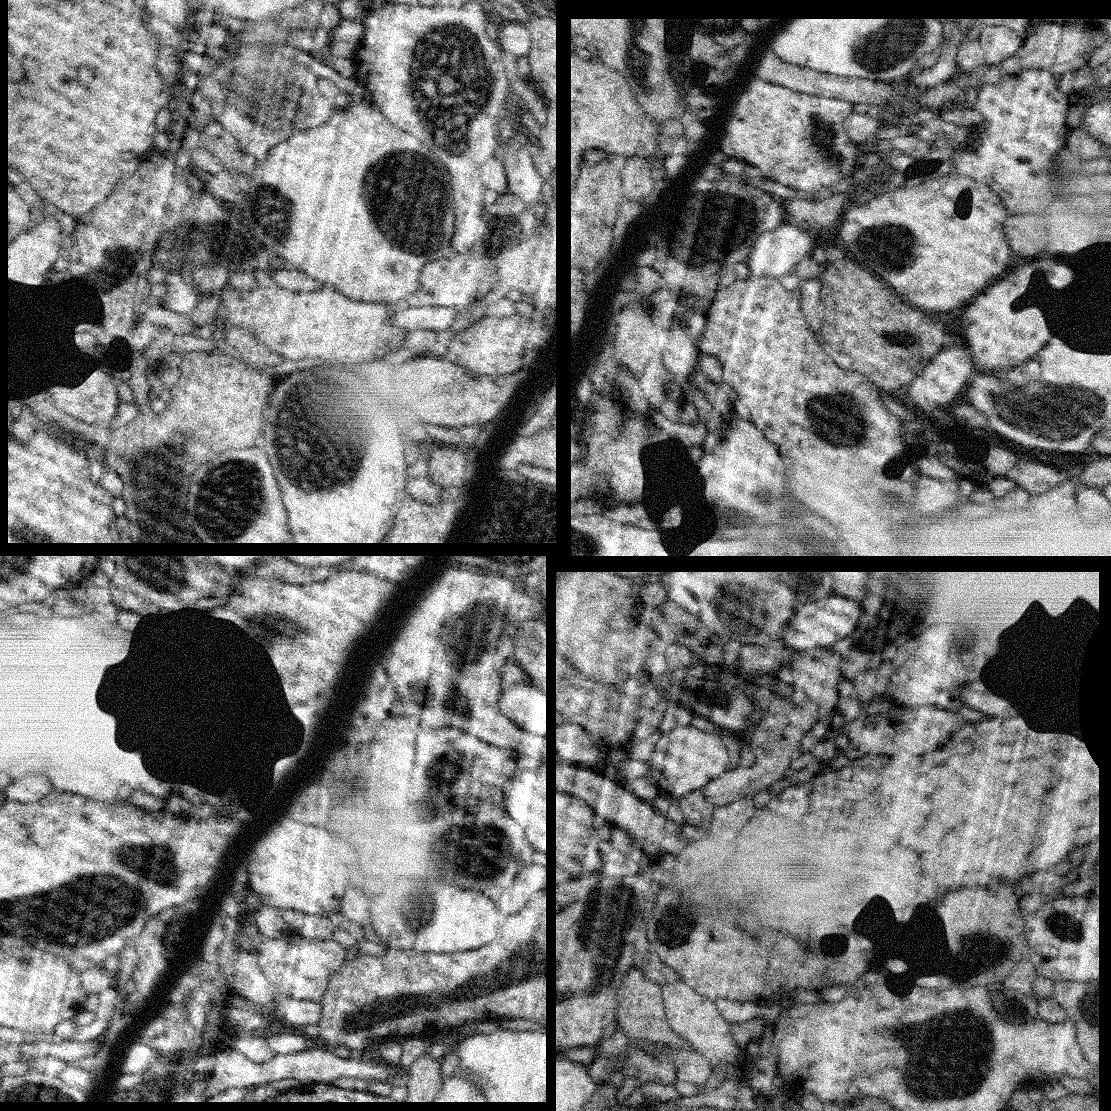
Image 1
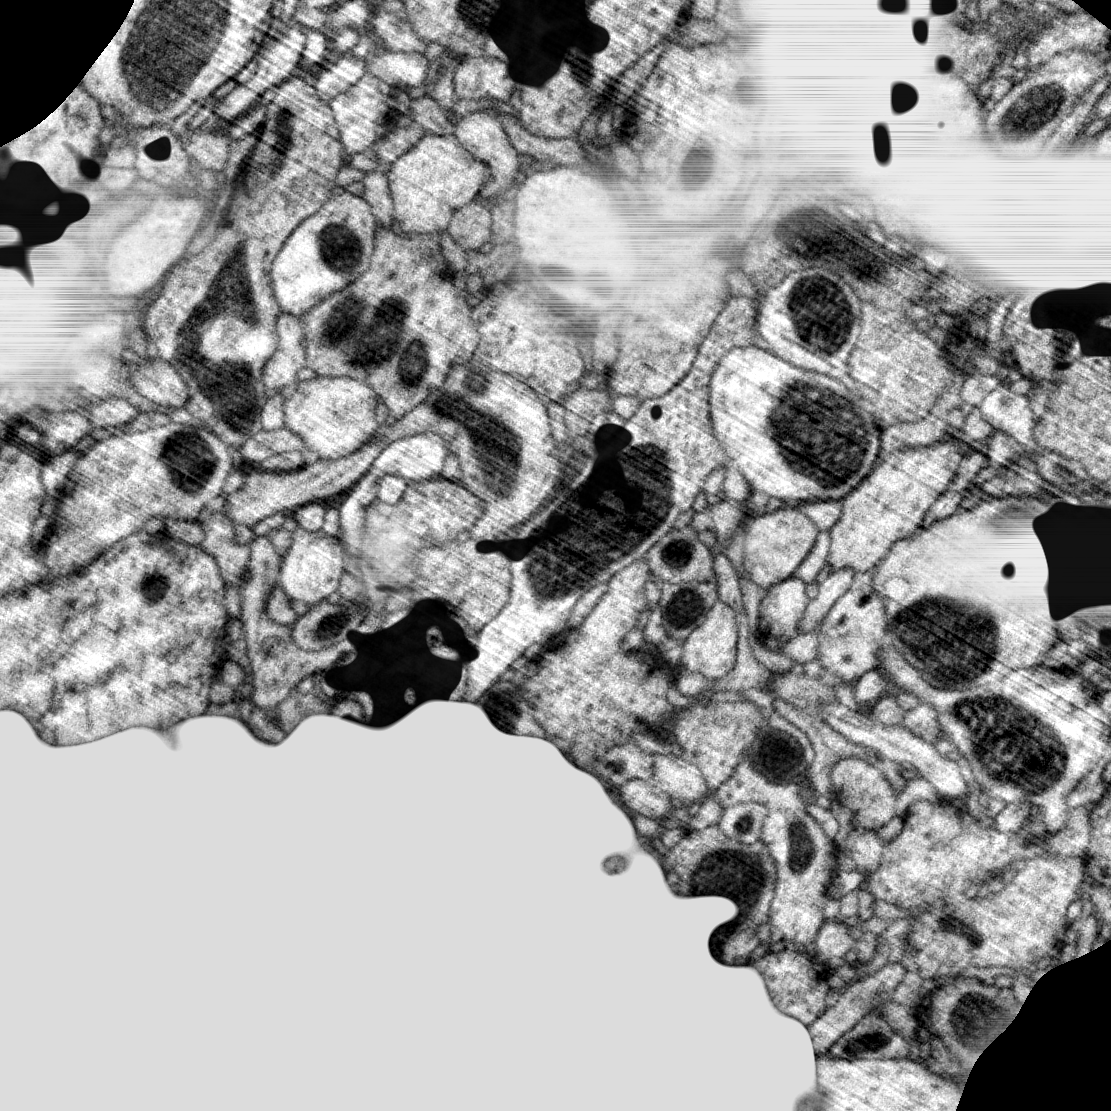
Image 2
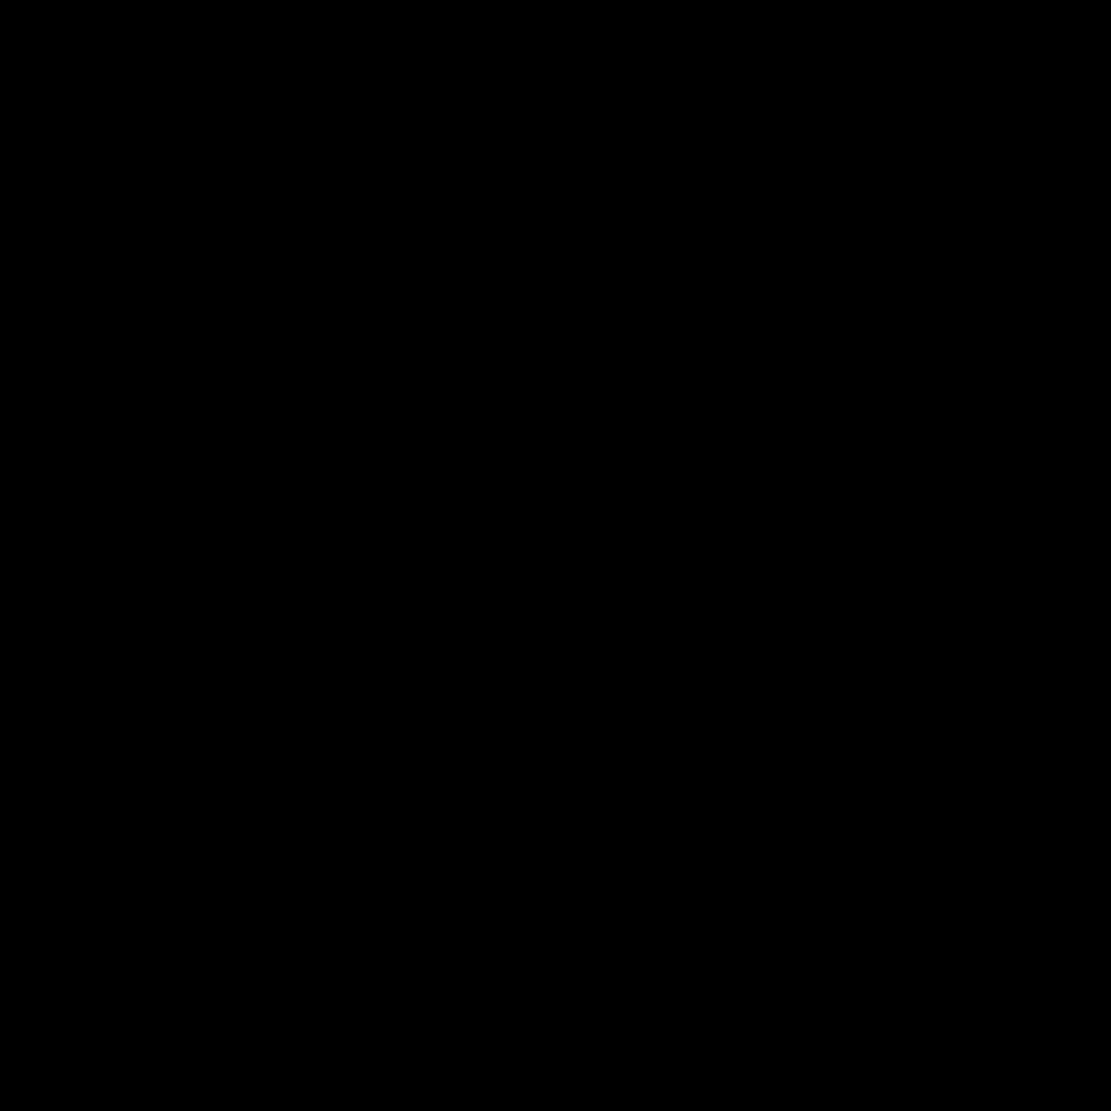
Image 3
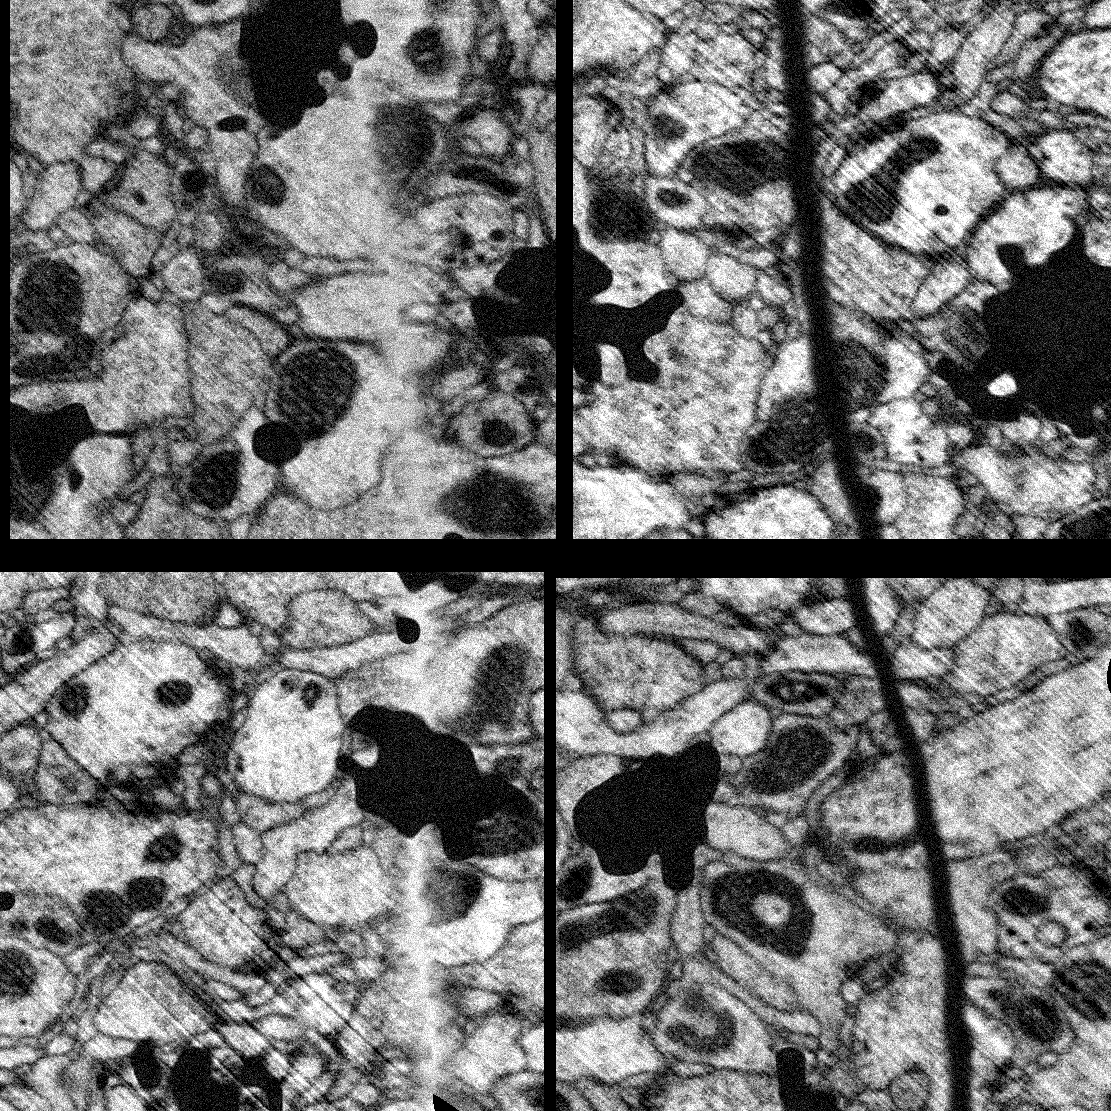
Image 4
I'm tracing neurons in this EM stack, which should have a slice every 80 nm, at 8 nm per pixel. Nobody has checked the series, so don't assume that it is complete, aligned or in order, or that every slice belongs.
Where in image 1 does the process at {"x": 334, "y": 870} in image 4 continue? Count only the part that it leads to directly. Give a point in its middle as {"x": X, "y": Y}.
{"x": 293, "y": 865}

